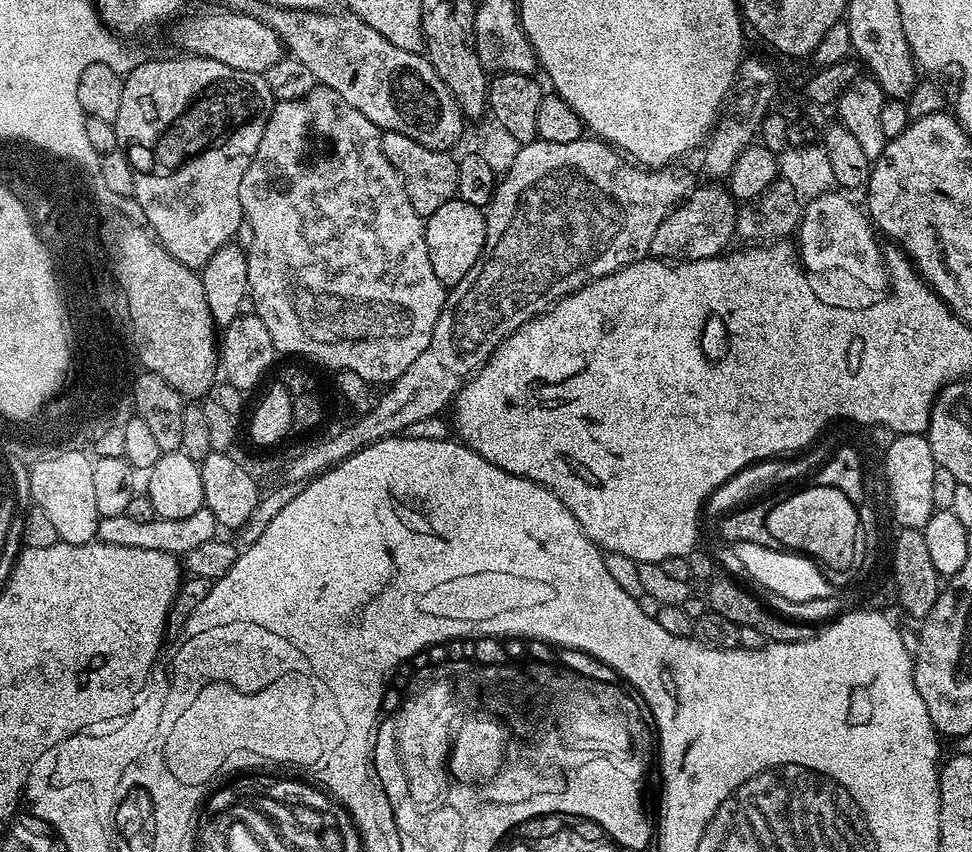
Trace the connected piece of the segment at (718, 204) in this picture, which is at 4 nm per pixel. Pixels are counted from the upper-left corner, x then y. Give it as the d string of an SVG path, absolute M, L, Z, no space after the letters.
M727 187L700 188L691 193L683 202L676 205L668 216L654 230L652 239L653 257L665 262L687 262L705 260L721 255L729 247L732 235L736 232L737 201Z

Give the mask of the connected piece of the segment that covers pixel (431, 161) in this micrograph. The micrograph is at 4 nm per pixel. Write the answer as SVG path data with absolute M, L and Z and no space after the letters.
M384 132L380 137L382 154L394 166L394 170L404 182L404 189L410 198L410 206L418 210L418 214L427 218L438 210L438 206L446 206L446 202L458 196L458 160L451 151L439 152L430 146L422 146L422 142L414 142L414 138L406 138L406 134Z

